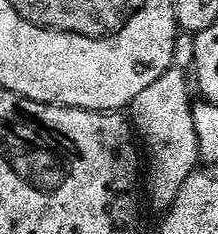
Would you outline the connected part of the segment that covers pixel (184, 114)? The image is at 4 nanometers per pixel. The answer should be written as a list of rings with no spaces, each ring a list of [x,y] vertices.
[[[180,32],[174,47],[174,65],[156,80],[143,93],[138,94],[130,107],[130,120],[135,133],[142,143],[148,162],[148,170],[144,172],[144,188],[148,190],[148,198],[160,212],[169,211],[174,204],[176,194],[186,184],[187,179],[195,173],[199,165],[199,146],[196,138],[192,99],[190,100],[190,83],[187,71],[194,62],[195,35]]]

